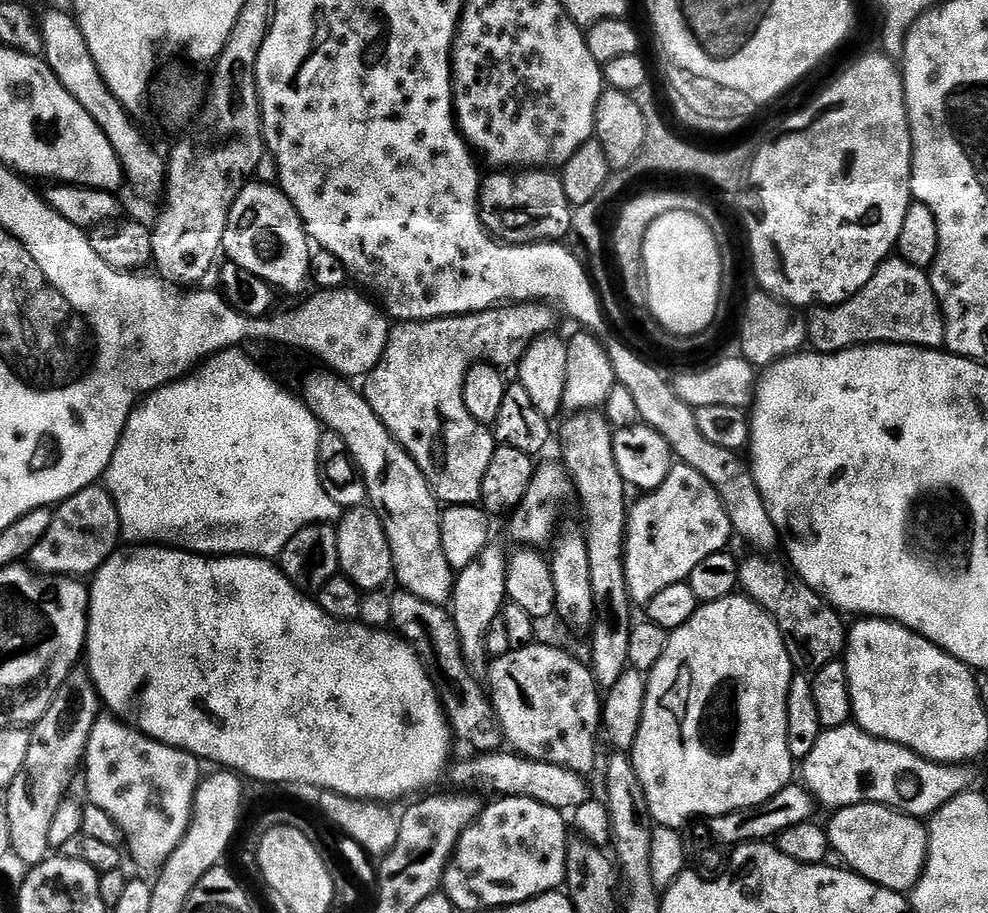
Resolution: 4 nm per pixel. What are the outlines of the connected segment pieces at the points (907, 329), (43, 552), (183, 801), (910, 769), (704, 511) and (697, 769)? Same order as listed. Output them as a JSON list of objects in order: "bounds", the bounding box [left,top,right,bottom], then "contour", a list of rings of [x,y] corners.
[{"bounds":[807,258,945,354],"contour":[[[889,258],[854,294],[850,299],[831,306],[816,306],[807,313],[808,344],[815,351],[831,354],[841,352],[847,348],[859,348],[861,344],[913,344],[916,348],[945,347],[944,342],[944,315],[940,313],[940,303],[934,294],[934,286],[929,273],[922,268],[910,266],[905,260]]]},{"bounds":[26,487,121,578],"contour":[[[107,487],[83,488],[55,505],[50,527],[29,550],[26,560],[44,578],[88,578],[111,558],[121,540],[118,510]]]},{"bounds":[82,714,202,866],"contour":[[[104,714],[94,722],[84,751],[82,771],[88,787],[86,800],[114,818],[138,863],[159,866],[174,854],[192,820],[192,802],[202,779],[200,768],[201,761],[188,752],[151,740]]]},{"bounds":[798,722,969,818],"contour":[[[849,722],[821,731],[818,742],[814,742],[814,750],[810,750],[810,754],[806,754],[799,765],[798,776],[813,801],[819,807],[821,804],[828,808],[827,810],[849,808],[855,804],[881,804],[887,808],[895,808],[898,812],[905,812],[908,816],[931,818],[942,805],[950,802],[950,798],[969,791],[968,770],[964,766],[936,764],[914,754],[908,748],[880,740],[877,736],[862,731],[855,722]]]},{"bounds":[624,462,733,606],"contour":[[[676,462],[673,463],[670,474],[662,486],[658,486],[650,493],[641,495],[641,500],[627,509],[627,528],[624,532],[624,570],[625,581],[631,603],[638,606],[647,606],[650,598],[654,598],[666,586],[683,584],[688,576],[703,562],[714,554],[725,551],[729,546],[728,539],[733,539],[732,523],[726,514],[726,506],[722,506],[722,498],[718,498],[718,490],[706,482],[698,470]]]},{"bounds":[630,594,794,830],"contour":[[[743,594],[718,598],[709,604],[701,603],[696,613],[686,623],[671,629],[666,650],[662,650],[662,658],[658,658],[652,671],[647,673],[648,689],[644,699],[642,722],[638,726],[638,738],[634,738],[634,746],[630,750],[630,759],[638,774],[638,782],[642,782],[642,790],[646,794],[648,813],[659,827],[680,830],[687,820],[692,820],[695,816],[711,818],[762,806],[762,802],[774,798],[774,794],[778,794],[793,783],[794,761],[790,754],[790,746],[786,742],[786,702],[793,675],[790,654],[786,654],[786,642],[775,620],[768,611],[759,608],[750,597]]]}]

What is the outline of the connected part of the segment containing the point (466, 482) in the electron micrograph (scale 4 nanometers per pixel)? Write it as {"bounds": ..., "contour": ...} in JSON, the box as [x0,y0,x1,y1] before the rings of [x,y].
{"bounds":[362,303,553,505],"contour":[[[535,303],[509,304],[465,316],[405,320],[389,331],[388,345],[381,360],[363,381],[362,395],[368,399],[374,414],[378,414],[388,433],[420,467],[430,490],[441,505],[480,504],[482,478],[486,478],[486,466],[490,466],[490,458],[494,458],[494,450],[498,446],[495,435],[485,425],[470,418],[470,412],[466,410],[462,398],[466,374],[475,364],[490,364],[501,370],[507,369],[507,364],[519,365],[524,357],[524,349],[536,337],[553,331],[551,314],[547,307]]]}

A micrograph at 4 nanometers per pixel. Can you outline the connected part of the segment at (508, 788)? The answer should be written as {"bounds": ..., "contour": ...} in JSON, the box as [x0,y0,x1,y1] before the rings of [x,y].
{"bounds":[452,750,590,810],"contour":[[[508,750],[476,754],[473,757],[473,760],[458,765],[452,772],[453,778],[460,784],[469,784],[473,793],[496,792],[492,794],[500,798],[521,796],[534,802],[542,802],[542,806],[561,810],[575,810],[590,799],[590,792],[583,782],[585,779],[579,773],[570,772],[557,764],[530,760],[527,756],[513,754]]]}

